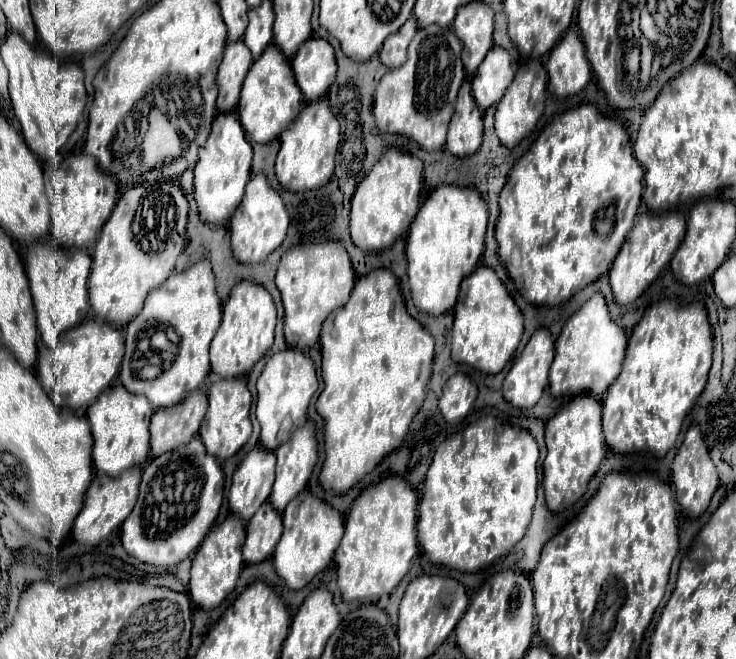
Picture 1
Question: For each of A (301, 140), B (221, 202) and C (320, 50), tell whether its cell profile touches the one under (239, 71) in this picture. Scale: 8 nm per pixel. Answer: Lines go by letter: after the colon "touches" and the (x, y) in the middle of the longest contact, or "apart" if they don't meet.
A: apart
B: touches (226, 111)
C: apart

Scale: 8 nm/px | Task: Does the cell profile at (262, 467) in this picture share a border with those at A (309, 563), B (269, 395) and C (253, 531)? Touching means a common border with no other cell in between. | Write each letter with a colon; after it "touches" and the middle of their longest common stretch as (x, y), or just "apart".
A: apart
B: touches (266, 447)
C: touches (256, 510)

